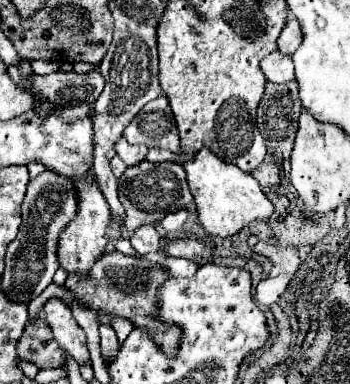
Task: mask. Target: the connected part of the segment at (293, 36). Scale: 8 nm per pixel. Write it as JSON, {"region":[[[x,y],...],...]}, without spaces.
{"region":[[[291,16],[291,18],[287,20],[287,24],[285,24],[285,28],[283,28],[279,40],[277,40],[279,50],[285,52],[285,54],[293,54],[295,48],[301,44],[301,40],[303,40],[303,34],[301,34],[299,22]]]}

